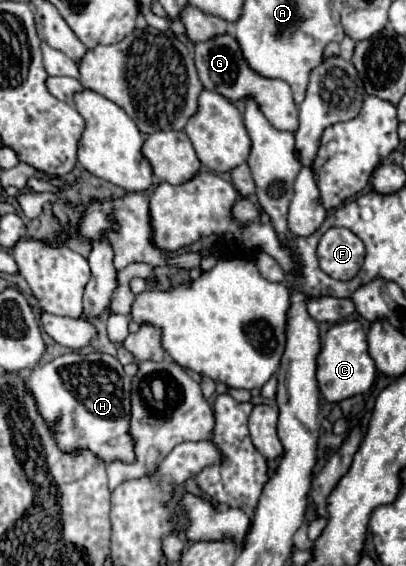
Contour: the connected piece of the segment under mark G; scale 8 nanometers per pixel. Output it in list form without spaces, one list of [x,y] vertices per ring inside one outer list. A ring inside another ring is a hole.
[[[223,34],[223,36],[217,36],[215,40],[195,44],[195,66],[197,66],[203,88],[217,92],[229,100],[243,100],[247,96],[253,96],[273,128],[287,130],[287,132],[297,130],[297,106],[293,102],[289,84],[283,80],[269,80],[255,74],[245,62],[241,48],[233,36]]]

